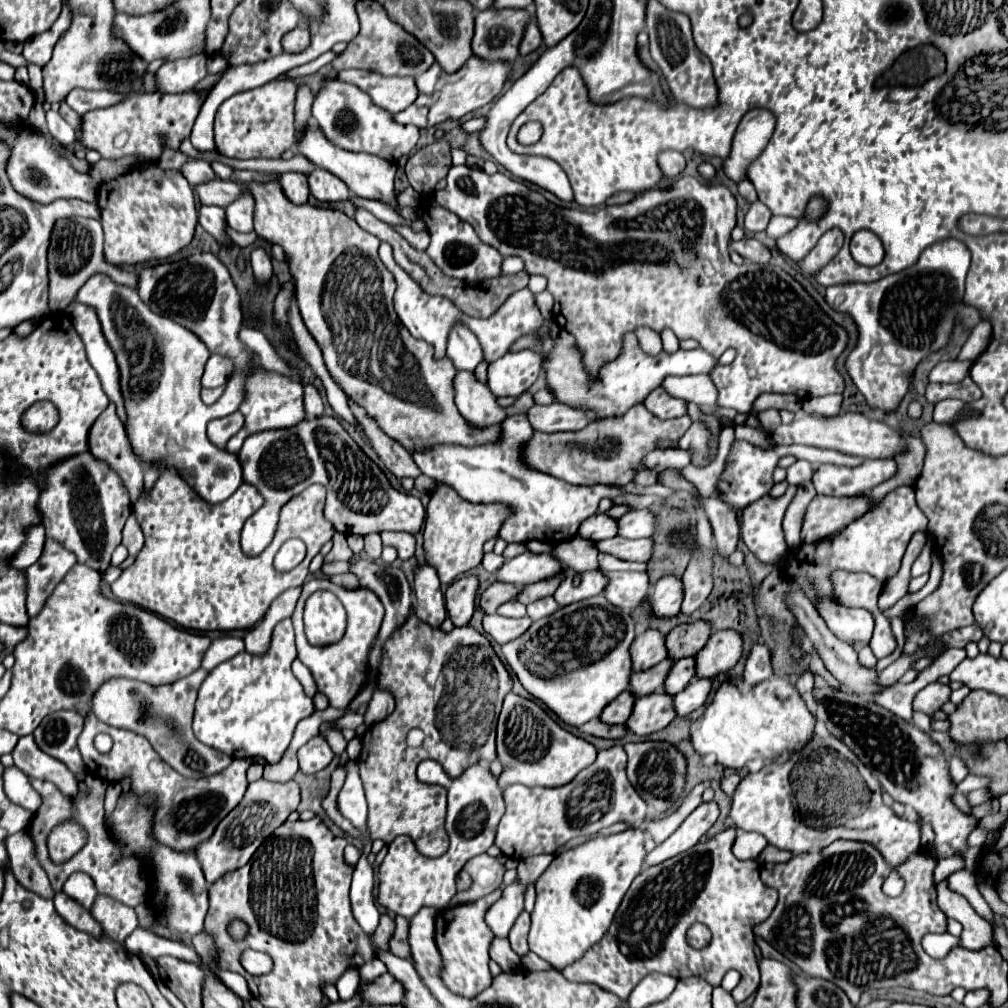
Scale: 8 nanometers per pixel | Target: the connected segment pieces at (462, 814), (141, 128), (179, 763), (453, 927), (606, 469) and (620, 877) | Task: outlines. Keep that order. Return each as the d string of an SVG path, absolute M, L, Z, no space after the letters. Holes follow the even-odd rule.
M479 764L467 768L459 778L451 778L449 790L449 808L445 828L451 838L449 850L439 858L425 858L417 852L413 840L409 836L399 836L389 844L389 852L379 866L379 886L377 886L377 902L393 914L411 918L421 908L445 908L451 898L457 894L455 880L465 862L477 854L487 852L493 846L497 824L505 812L505 802L497 780L491 776L489 768ZM479 804L485 810L485 824L479 824Z
M211 88L195 94L159 94L159 92L135 92L121 104L91 110L81 116L77 142L87 150L97 150L103 158L123 158L139 154L143 158L159 158L163 144L161 136L167 136L171 148L179 148L181 140L191 134L195 118L209 96Z
M201 668L195 674L163 686L149 686L137 680L127 680L127 678L113 678L107 680L99 690L97 696L93 698L93 712L95 716L111 726L133 730L141 736L145 736L153 750L165 760L169 766L173 766L179 774L187 778L201 778L209 774L217 774L227 768L231 758L223 758L221 752L215 752L213 748L201 744L191 730L193 722L193 706L197 700L197 692L205 680L209 670ZM141 706L143 706L143 716L141 716Z
M495 890L489 896L479 898L477 902L439 910L435 918L435 942L443 960L443 968L439 970L439 976L443 984L457 996L473 998L491 986L493 976L489 972L489 944L495 936L485 924L485 912L499 896L501 890Z
M639 402L621 418L599 420L593 428L589 424L583 432L541 434L535 432L525 448L525 460L545 474L551 474L569 484L619 484L625 486L641 472L641 456L655 450L657 440L679 440L689 428L689 416L659 420Z
M629 828L619 834L591 838L555 856L549 868L543 872L543 876L535 884L537 900L535 900L535 910L531 914L531 930L527 936L529 950L535 952L545 962L549 962L551 968L563 970L565 966L579 960L593 944L597 944L607 932L631 882L643 870L643 858L647 854L643 848L643 842L645 842L645 832L641 828Z

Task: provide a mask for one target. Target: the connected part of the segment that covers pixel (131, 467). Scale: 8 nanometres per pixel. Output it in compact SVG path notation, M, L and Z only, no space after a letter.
M109 402L109 406L101 412L101 416L95 420L95 424L89 432L89 452L91 452L93 458L105 462L123 480L123 486L129 492L131 504L135 504L141 496L141 490L143 490L145 468L141 466L141 462L137 458L133 458L133 452L129 452L129 440L125 440L125 428L123 428L123 422L117 416L117 410L115 410L113 402Z

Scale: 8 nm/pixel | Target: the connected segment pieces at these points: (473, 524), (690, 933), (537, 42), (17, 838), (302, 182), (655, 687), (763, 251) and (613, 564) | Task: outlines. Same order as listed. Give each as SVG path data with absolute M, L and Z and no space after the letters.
M439 484L427 506L423 550L427 564L437 570L437 576L443 584L451 584L481 564L483 544L499 534L501 520L505 516L509 516L509 512L501 510L501 504L465 504L465 500L461 500L461 496L457 496L451 488Z
M693 924L689 930L687 930L686 939L690 946L695 949L701 949L705 947L711 940L711 932L705 924Z
M531 18L531 20L529 20L529 24L527 24L527 26L525 26L525 30L523 30L523 38L521 38L519 54L521 54L521 56L527 56L529 52L537 50L537 48L541 46L541 42L543 42L541 32L539 32L539 28L537 28L535 20Z
M21 830L7 838L7 852L9 852L9 868L29 888L31 892L37 892L41 896L51 898L51 882L47 878L47 872L43 872L43 866L35 852L35 840L27 830Z
M285 172L281 176L281 188L293 204L305 204L309 200L309 186L307 186L307 176L305 174Z
M663 660L661 664L645 670L645 672L635 672L629 676L629 692L635 696L635 698L641 698L645 694L653 694L653 692L659 692L663 688L663 680L671 668L671 660Z
M745 234L741 240L731 240L729 246L739 254L743 256L745 260L749 262L755 262L755 264L767 264L769 258L771 258L771 252L753 236Z
M599 554L599 564L601 564L601 568L605 568L605 570L629 570L629 568L631 568L629 562L623 562L623 560L613 558L613 556L609 556L609 554Z

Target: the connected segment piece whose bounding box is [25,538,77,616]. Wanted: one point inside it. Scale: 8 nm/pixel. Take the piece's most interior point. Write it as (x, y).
(43, 576)

